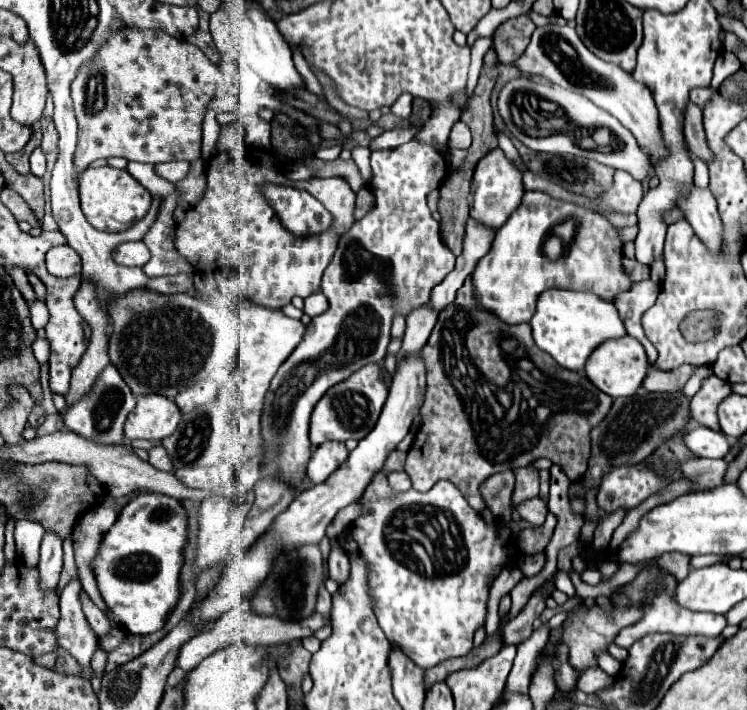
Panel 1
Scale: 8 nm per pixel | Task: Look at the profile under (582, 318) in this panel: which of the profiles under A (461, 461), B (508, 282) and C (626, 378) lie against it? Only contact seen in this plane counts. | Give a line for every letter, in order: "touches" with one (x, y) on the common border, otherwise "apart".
A: touches (549, 353)
B: touches (567, 289)
C: touches (599, 345)

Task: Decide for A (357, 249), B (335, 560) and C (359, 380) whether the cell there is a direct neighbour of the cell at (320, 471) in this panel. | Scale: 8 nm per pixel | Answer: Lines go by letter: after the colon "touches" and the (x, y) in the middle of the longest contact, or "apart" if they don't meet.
A: touches (307, 465)
B: apart
C: touches (327, 441)

